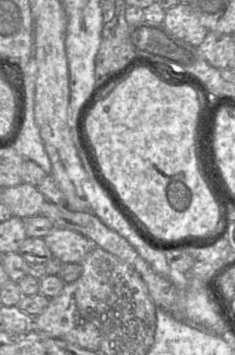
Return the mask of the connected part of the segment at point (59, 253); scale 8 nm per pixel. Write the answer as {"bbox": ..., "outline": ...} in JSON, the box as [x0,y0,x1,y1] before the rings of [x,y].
{"bbox":[44,228,94,263],"outline":[[[54,228],[44,238],[52,256],[62,263],[81,263],[94,246],[78,232]]]}

